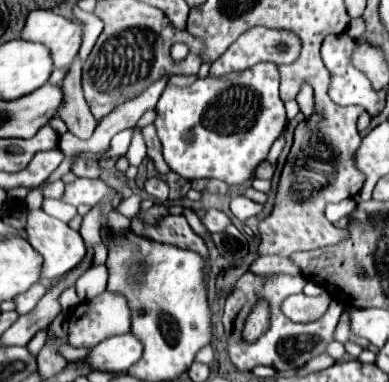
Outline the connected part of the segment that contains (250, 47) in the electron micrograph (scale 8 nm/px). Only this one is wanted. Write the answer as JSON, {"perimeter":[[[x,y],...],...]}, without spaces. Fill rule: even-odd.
{"perimeter":[[[254,26],[212,63],[210,76],[224,76],[266,60],[274,60],[276,64],[292,64],[300,56],[300,48],[300,38],[290,30]],[[278,44],[286,44],[288,50],[278,52]]]}

